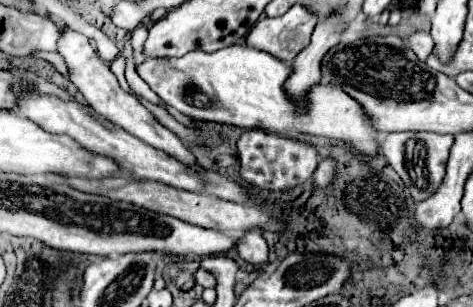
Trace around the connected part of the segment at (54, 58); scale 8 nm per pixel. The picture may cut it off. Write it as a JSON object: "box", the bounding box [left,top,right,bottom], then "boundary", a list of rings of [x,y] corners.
{"box":[36,51,68,77],"boundary":[[[36,51],[36,57],[47,60],[59,73],[61,73],[63,76],[68,77],[68,68],[58,53]]]}

